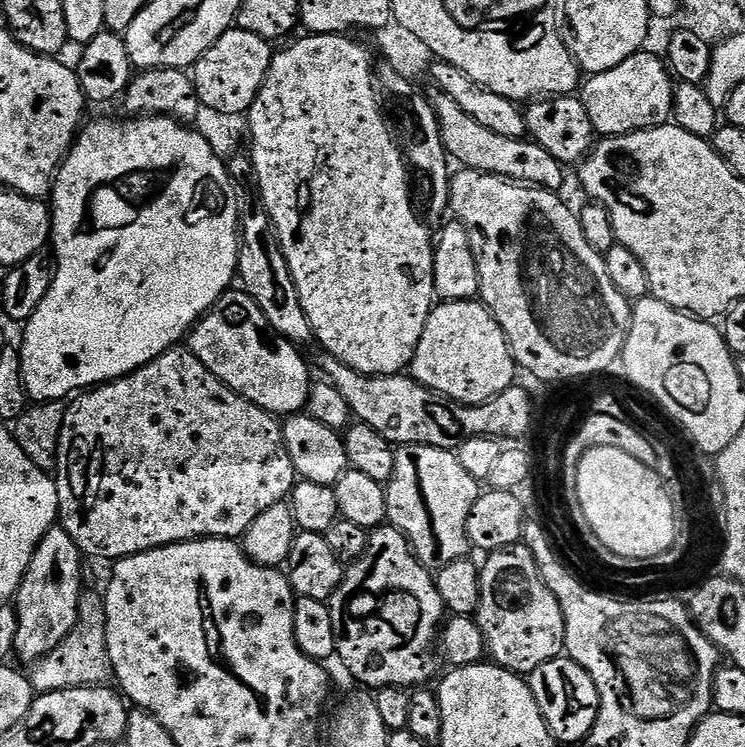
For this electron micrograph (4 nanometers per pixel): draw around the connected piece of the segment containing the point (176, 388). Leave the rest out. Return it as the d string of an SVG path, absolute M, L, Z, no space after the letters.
M177 346L162 353L154 362L142 366L137 372L131 372L120 380L109 380L83 394L77 395L66 407L66 418L62 422L62 434L58 442L54 479L58 490L59 527L74 538L85 557L115 562L124 560L139 552L148 552L152 548L165 548L168 544L183 544L186 540L201 538L240 538L248 527L263 511L276 503L285 503L291 497L292 489L298 483L294 462L286 450L284 430L281 421L271 412L264 412L256 404L242 398L234 390L225 386L193 352Z

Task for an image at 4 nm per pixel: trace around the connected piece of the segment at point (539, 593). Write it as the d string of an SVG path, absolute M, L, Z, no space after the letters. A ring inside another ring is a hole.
M521 542L519 544L511 544L506 546L502 550L497 552L487 553L486 559L488 560L485 564L482 564L480 568L480 605L476 607L475 622L476 625L482 630L484 635L484 643L486 645L487 651L490 653L491 659L495 663L499 664L501 668L504 668L508 672L514 672L517 674L530 674L534 670L538 670L538 666L542 666L546 662L551 660L556 660L565 651L564 646L564 611L562 606L558 602L558 598L551 592L551 590L546 586L546 582L542 578L542 574L538 570L538 562L534 558L534 554L528 545Z

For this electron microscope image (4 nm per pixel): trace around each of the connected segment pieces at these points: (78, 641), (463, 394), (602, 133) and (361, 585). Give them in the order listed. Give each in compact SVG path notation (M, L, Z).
M85 591L80 597L80 616L70 634L33 667L30 679L37 693L104 686L110 680L108 643L106 642L106 606L99 591Z
M476 300L437 303L428 315L410 365L412 379L459 404L484 404L492 400L513 387L516 372L518 365L502 326Z
M649 50L626 58L614 70L589 75L582 84L582 99L597 137L625 136L645 128L660 128L673 119L674 77L665 61Z
M381 526L368 537L368 549L362 558L347 565L344 581L340 589L332 596L328 609L330 618L334 618L334 638L336 656L344 663L344 668L368 690L378 688L415 689L429 683L428 679L436 672L436 656L432 647L437 647L442 625L446 620L446 609L442 594L438 594L433 573L420 563L412 553L412 547L403 536L391 534Z

